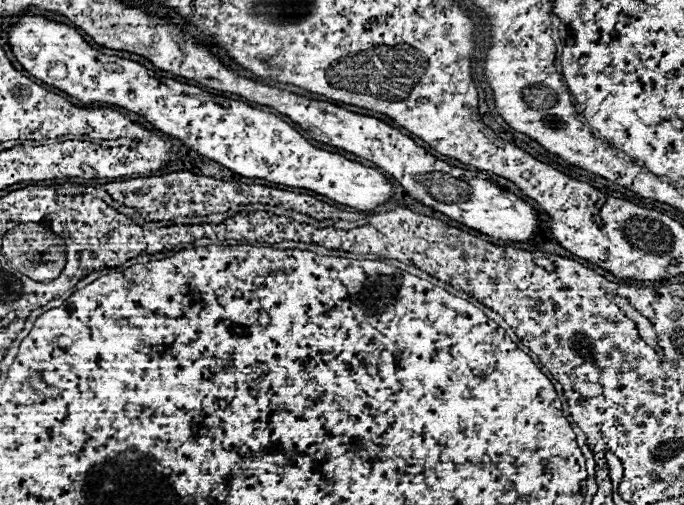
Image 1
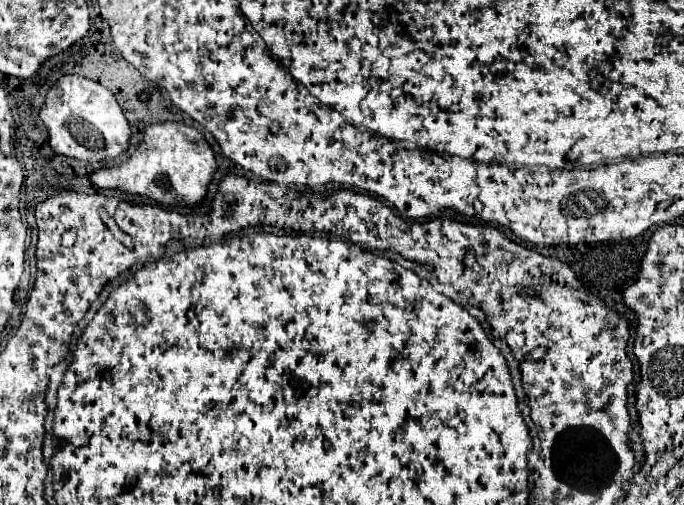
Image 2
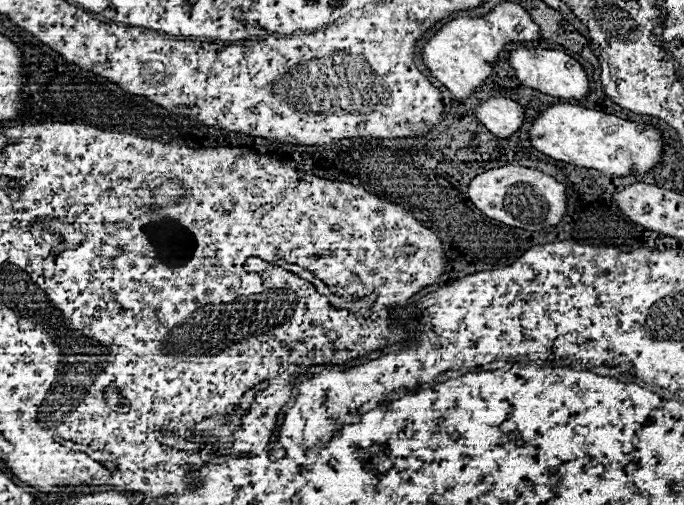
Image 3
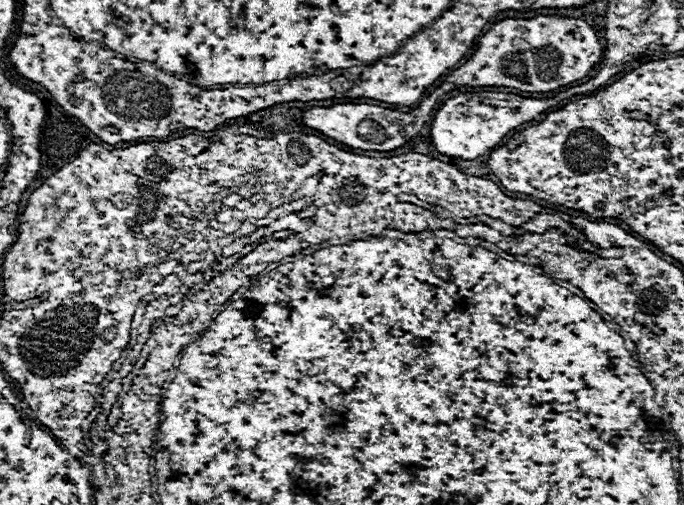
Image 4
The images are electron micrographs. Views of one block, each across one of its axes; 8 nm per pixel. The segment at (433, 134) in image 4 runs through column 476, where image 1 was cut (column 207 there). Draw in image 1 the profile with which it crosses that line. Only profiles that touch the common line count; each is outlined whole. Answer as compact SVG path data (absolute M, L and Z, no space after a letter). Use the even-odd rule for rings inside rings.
M34 14L18 16L18 20L12 24L12 28L8 32L8 44L10 44L16 60L22 64L22 68L26 72L30 72L32 76L40 78L42 82L68 92L70 96L78 98L80 102L108 102L108 104L122 106L130 112L136 112L136 114L144 116L152 124L152 128L182 140L188 148L196 150L198 154L202 154L206 158L216 160L218 164L226 166L228 170L232 170L240 176L264 178L264 180L270 180L276 184L308 188L308 190L314 190L316 194L322 194L338 204L346 204L346 206L352 206L358 210L374 210L376 206L382 206L384 202L388 202L394 196L394 184L384 174L380 174L374 168L352 162L340 154L332 154L332 152L312 146L308 140L304 140L292 126L288 126L280 118L266 114L262 110L256 110L244 102L212 96L212 94L202 92L196 86L182 84L172 78L156 76L156 74L152 74L152 70L144 68L138 62L124 60L118 56L106 56L106 54L94 50L76 30L72 30L70 26L66 26L62 22L54 22L50 18L34 16Z

